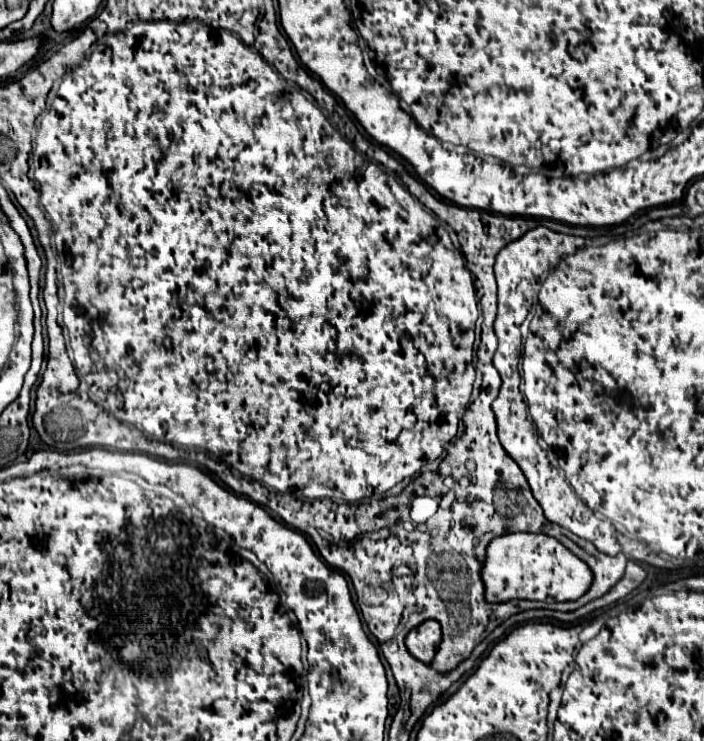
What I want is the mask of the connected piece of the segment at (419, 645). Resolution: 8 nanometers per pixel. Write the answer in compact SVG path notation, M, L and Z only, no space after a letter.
M423 621L421 625L417 625L415 629L409 631L405 643L407 643L407 649L411 651L411 655L415 655L417 659L425 661L425 663L431 663L433 657L435 657L435 651L437 651L437 645L441 643L441 627L439 627L439 621Z

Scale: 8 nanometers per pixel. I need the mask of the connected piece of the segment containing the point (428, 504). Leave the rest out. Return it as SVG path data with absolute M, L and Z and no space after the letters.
M423 496L416 497L411 503L410 517L417 524L425 523L438 509L438 502L433 498Z

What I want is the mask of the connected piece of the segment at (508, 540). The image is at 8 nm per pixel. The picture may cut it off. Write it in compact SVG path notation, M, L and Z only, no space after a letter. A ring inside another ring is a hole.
M507 533L489 543L481 577L489 603L501 603L515 597L533 601L545 601L547 597L553 597L557 601L567 601L579 599L589 589L593 573L587 563L583 563L563 543L549 535Z

